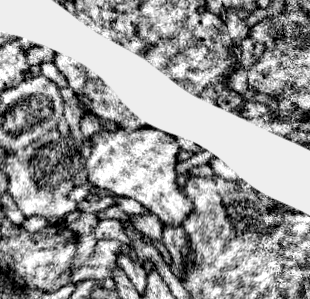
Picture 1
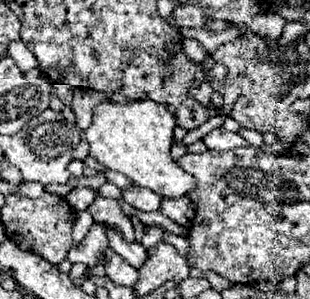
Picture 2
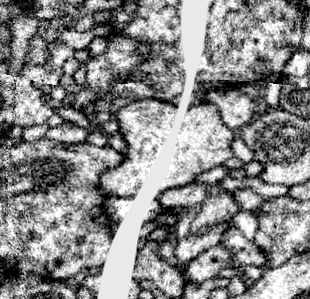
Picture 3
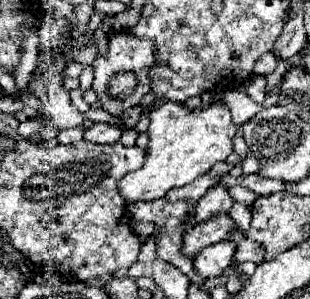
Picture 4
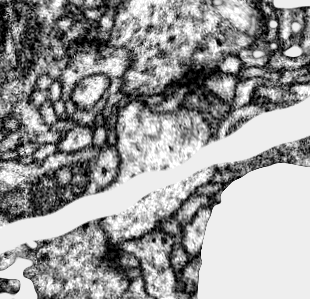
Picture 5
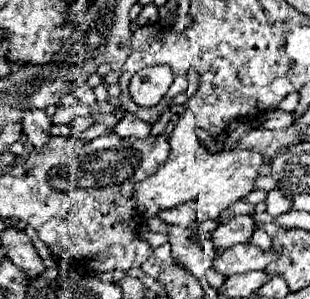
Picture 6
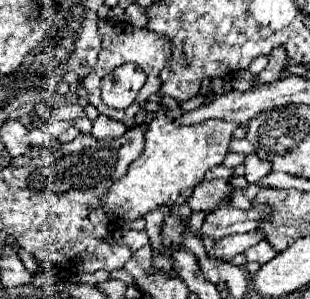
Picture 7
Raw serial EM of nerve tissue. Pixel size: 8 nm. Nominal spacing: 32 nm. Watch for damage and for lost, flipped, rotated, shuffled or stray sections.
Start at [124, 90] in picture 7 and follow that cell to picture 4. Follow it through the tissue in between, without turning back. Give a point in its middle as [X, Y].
[122, 85]

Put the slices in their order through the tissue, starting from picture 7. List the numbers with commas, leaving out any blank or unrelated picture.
7, 6, 5, 4, 3, 2, 1

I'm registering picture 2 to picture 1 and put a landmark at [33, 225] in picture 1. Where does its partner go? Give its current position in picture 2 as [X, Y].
[37, 191]

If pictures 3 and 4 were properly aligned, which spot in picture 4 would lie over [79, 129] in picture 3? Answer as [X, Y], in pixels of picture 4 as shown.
[112, 132]

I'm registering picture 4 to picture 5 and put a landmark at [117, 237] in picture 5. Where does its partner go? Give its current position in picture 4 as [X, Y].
[130, 203]

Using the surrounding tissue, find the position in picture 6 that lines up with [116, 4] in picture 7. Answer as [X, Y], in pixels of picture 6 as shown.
[150, 3]

